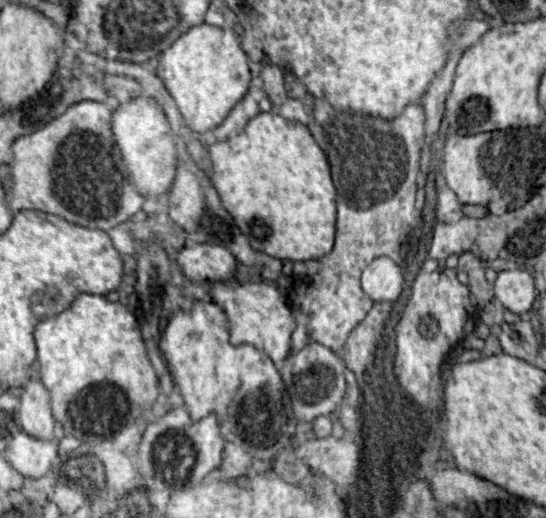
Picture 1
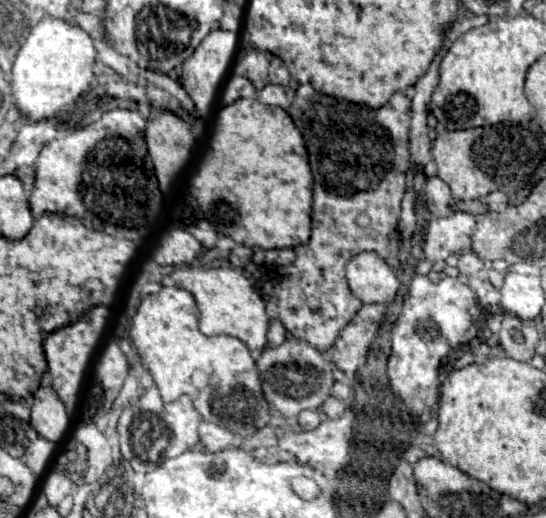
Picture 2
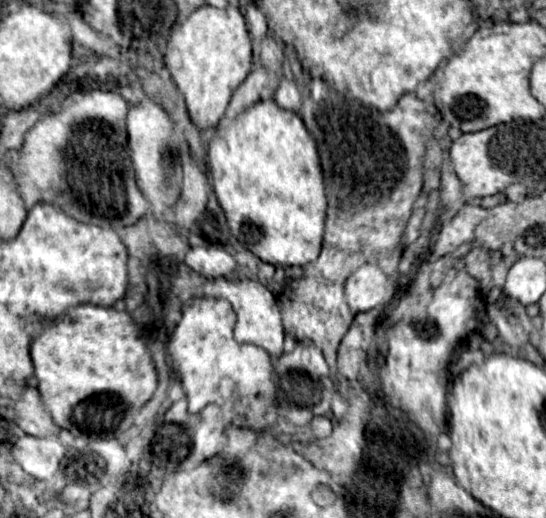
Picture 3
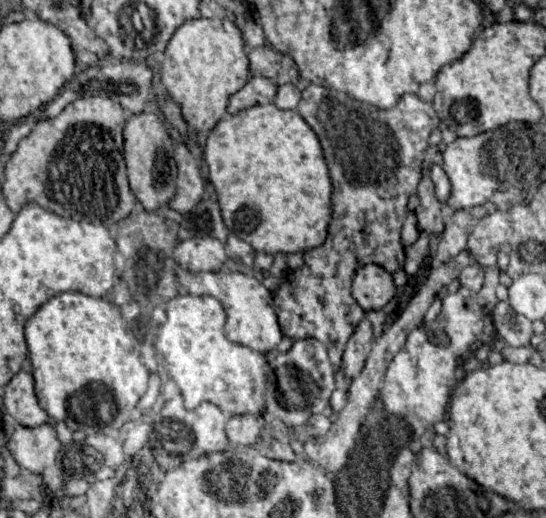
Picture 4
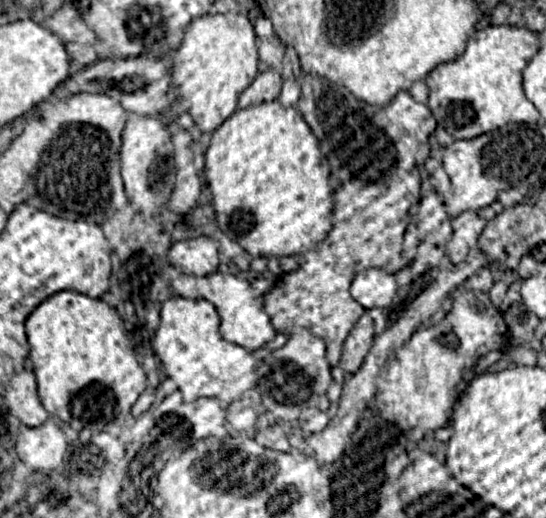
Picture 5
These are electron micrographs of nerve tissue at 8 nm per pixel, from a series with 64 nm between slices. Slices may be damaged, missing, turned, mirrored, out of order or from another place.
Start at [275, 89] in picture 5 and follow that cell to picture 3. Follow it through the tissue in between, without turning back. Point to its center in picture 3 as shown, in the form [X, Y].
[258, 86]

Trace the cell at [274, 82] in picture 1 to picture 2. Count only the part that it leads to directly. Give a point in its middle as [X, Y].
[255, 67]

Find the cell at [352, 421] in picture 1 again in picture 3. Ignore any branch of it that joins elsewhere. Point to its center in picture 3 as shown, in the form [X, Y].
[340, 407]

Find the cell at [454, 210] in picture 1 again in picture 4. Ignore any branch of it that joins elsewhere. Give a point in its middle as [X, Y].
[443, 186]

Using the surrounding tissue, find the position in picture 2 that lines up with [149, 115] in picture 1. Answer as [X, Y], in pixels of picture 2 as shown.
[177, 125]

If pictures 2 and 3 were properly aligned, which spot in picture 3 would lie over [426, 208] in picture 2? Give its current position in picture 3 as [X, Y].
[441, 210]

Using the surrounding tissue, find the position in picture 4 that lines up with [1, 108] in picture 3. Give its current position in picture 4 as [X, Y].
[1, 115]

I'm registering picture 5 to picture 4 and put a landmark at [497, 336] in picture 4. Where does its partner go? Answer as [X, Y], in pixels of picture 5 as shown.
[509, 338]

